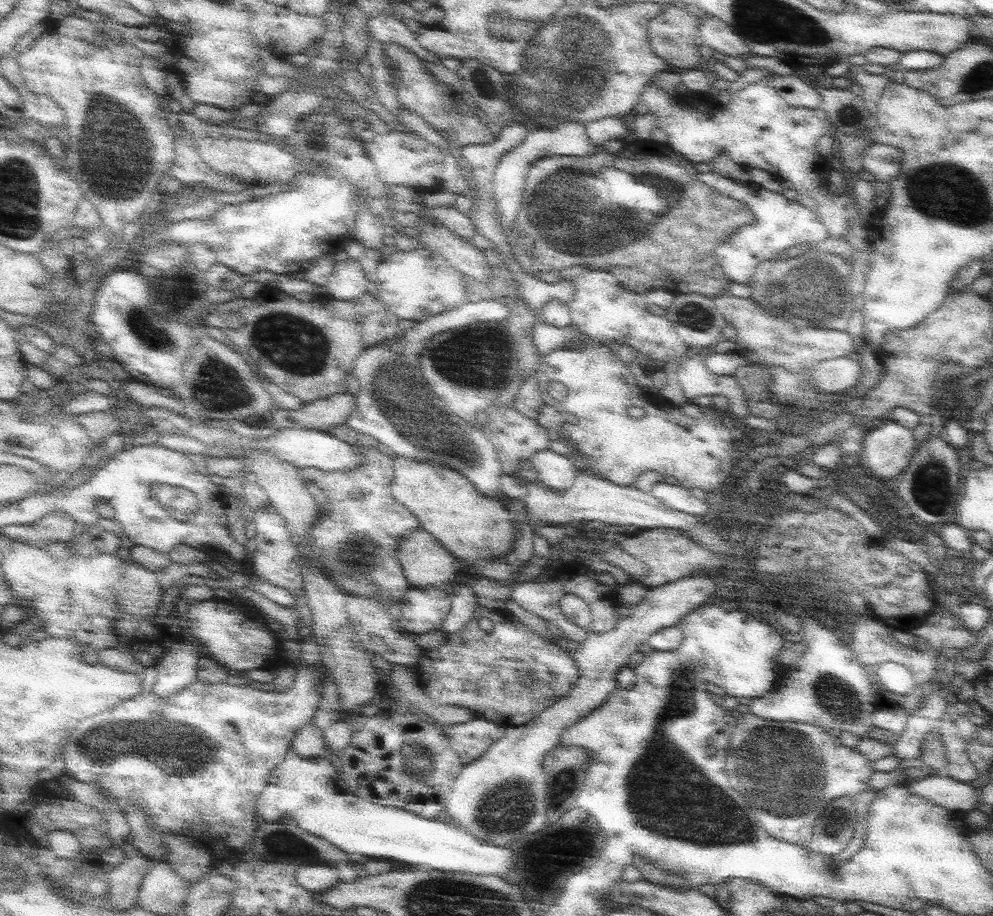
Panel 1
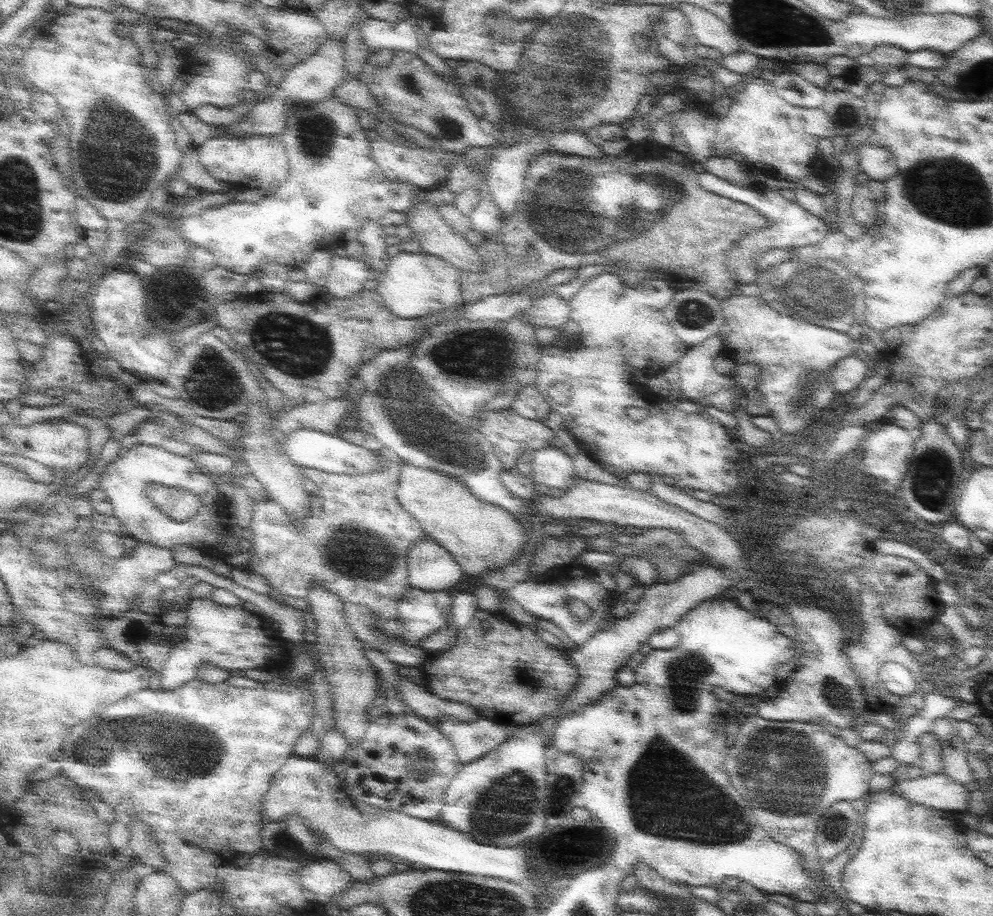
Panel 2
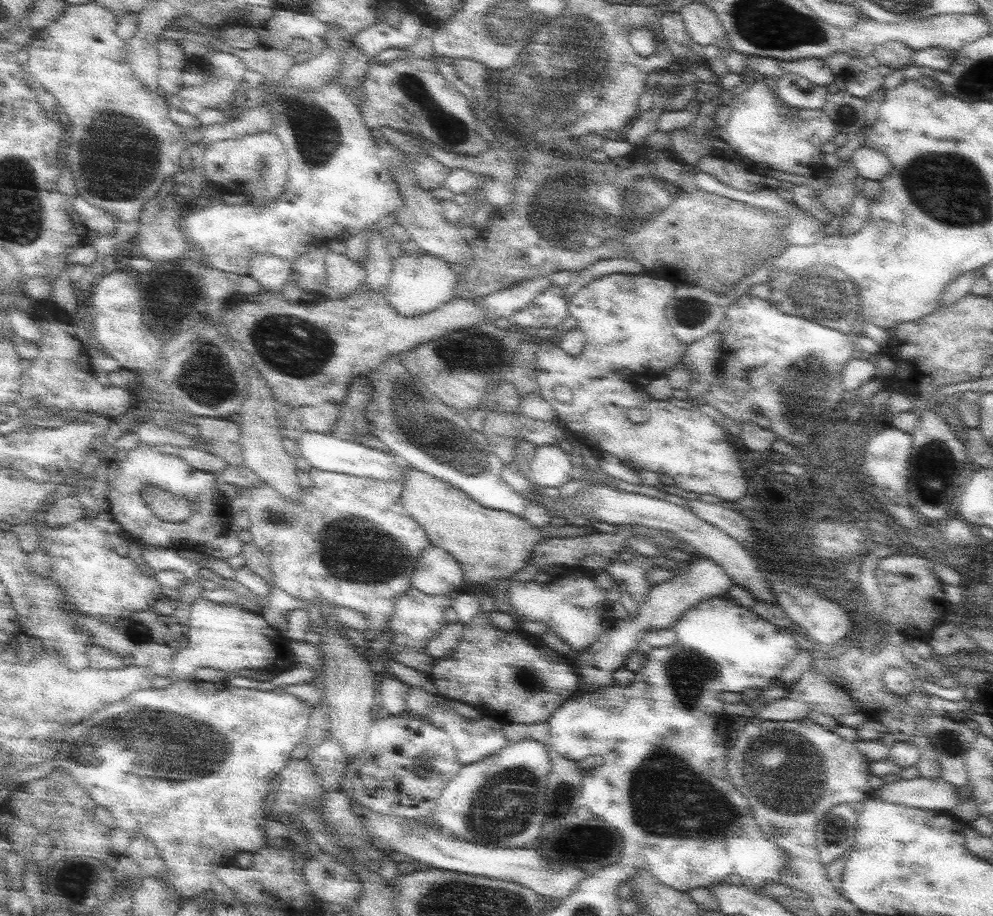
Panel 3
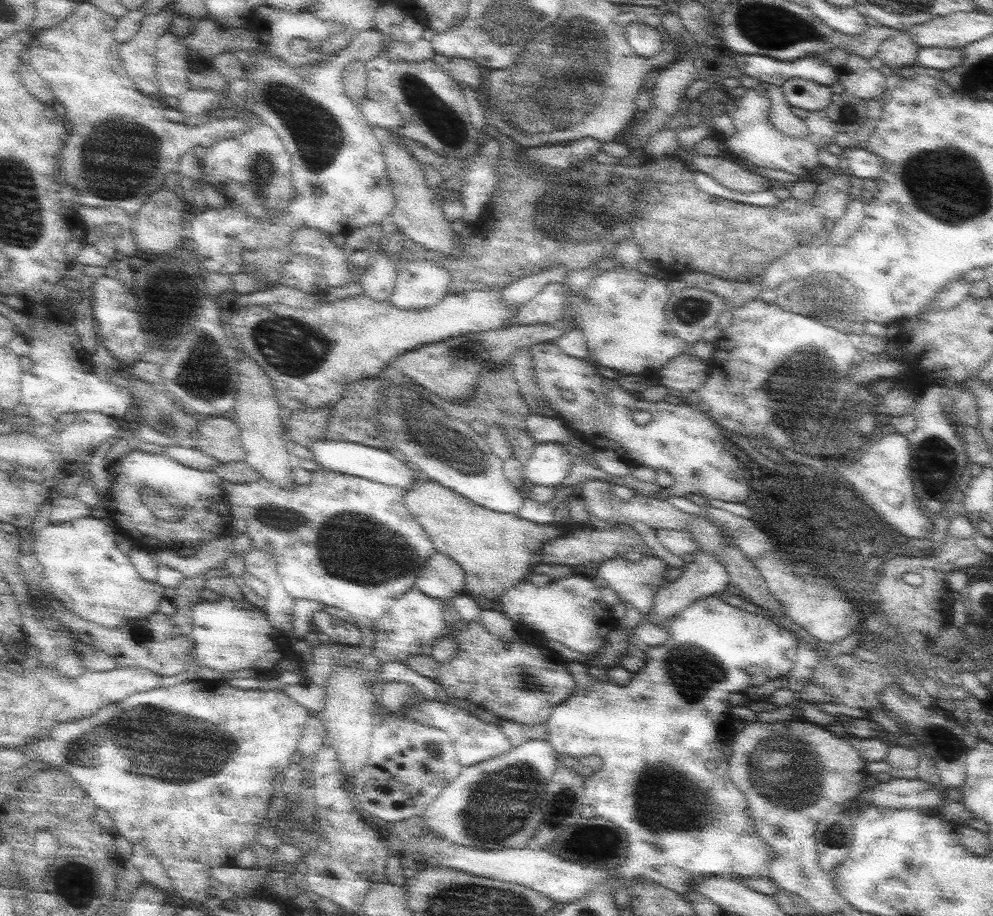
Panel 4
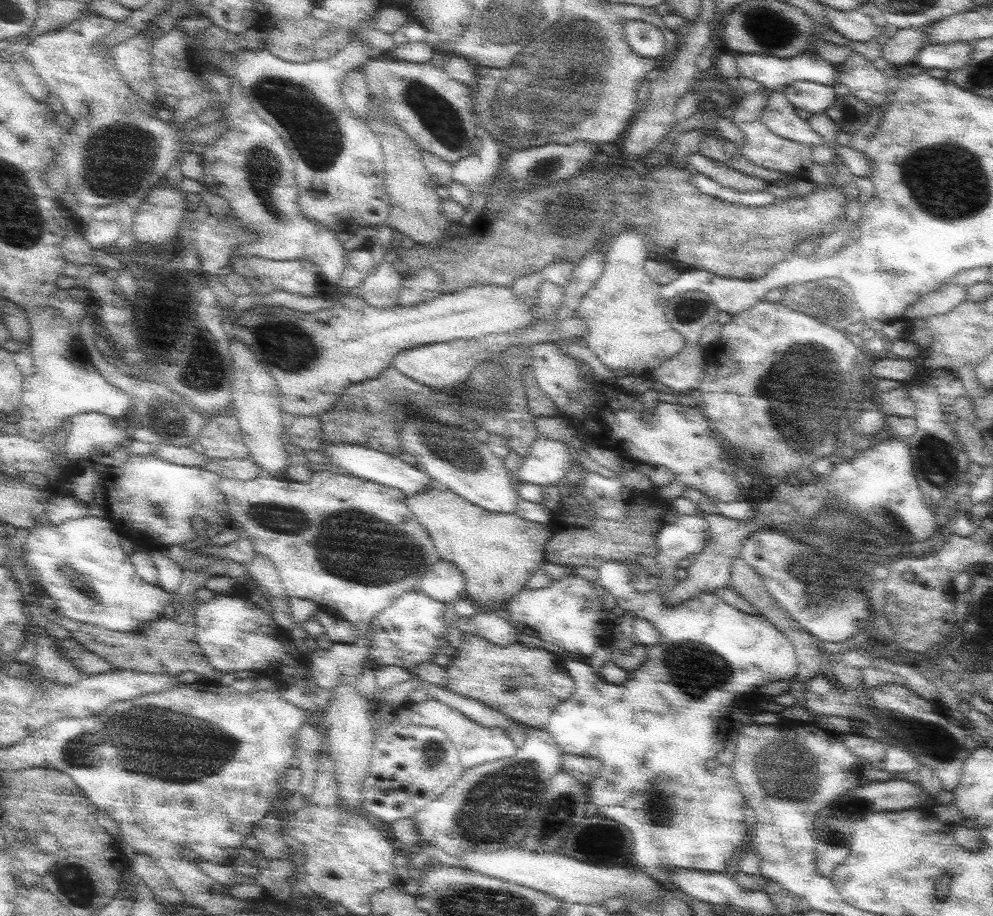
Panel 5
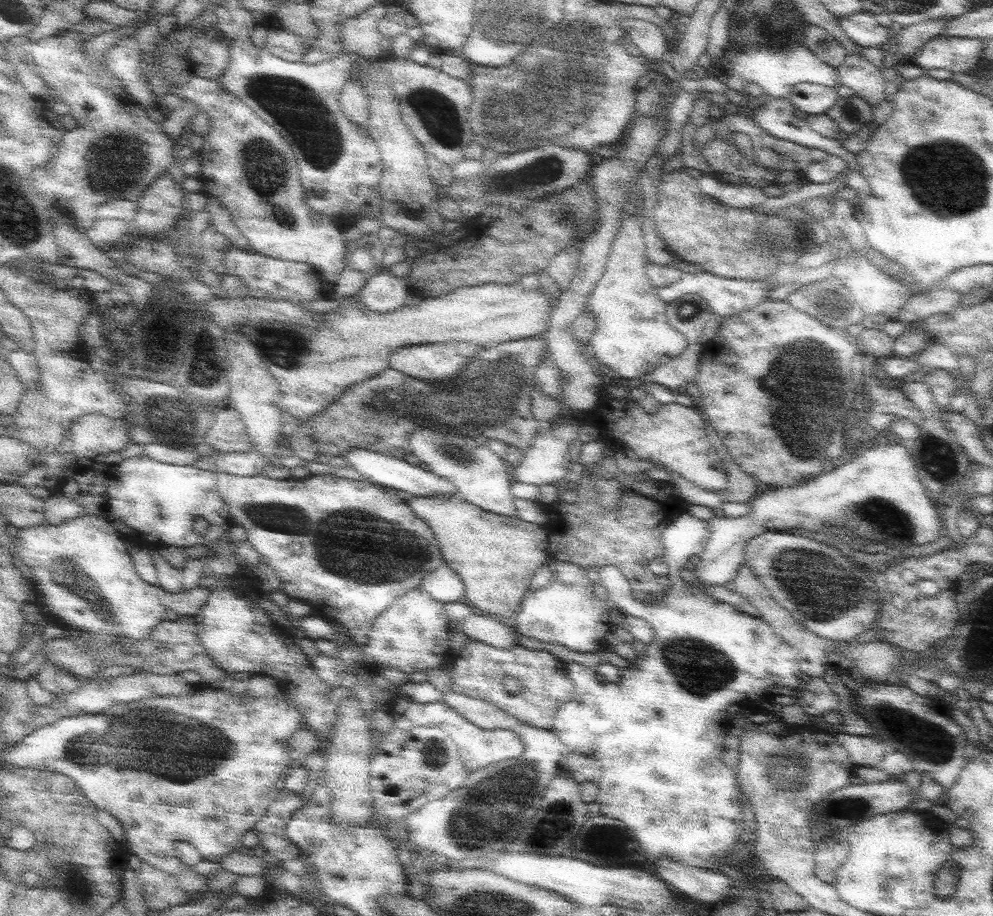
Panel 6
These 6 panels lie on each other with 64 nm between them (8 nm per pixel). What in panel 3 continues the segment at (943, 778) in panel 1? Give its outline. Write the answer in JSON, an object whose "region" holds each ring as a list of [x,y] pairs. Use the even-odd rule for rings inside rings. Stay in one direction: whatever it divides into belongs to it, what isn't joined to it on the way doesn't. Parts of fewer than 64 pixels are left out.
{"region":[[[901,778],[891,784],[885,784],[875,794],[881,800],[889,800],[891,804],[903,804],[929,812],[947,812],[961,802],[957,798],[957,786],[945,782],[943,778]]]}

